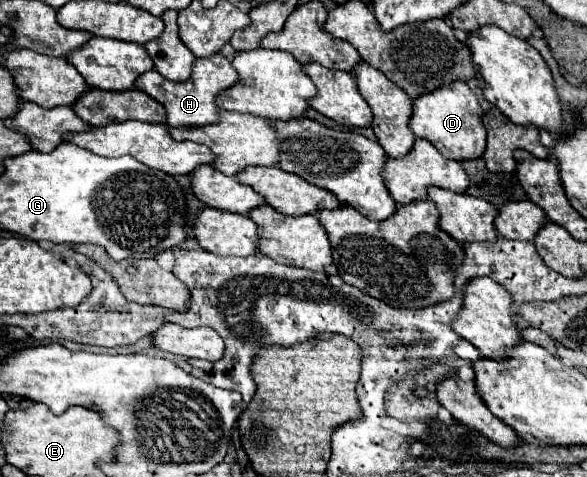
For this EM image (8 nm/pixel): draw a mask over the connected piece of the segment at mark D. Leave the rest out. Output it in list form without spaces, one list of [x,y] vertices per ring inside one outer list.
[[[455,82],[437,92],[419,96],[413,104],[413,116],[409,128],[417,138],[429,140],[443,156],[463,162],[469,158],[479,158],[485,152],[487,130],[483,124],[483,112],[475,92],[465,82]]]

